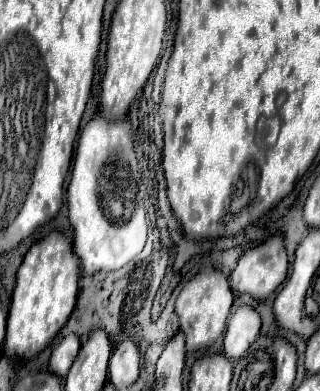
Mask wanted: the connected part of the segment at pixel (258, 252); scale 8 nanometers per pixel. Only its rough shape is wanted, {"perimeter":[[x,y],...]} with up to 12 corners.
{"perimeter":[[274,234],[240,256],[238,294],[266,300],[286,280],[284,240]]}

